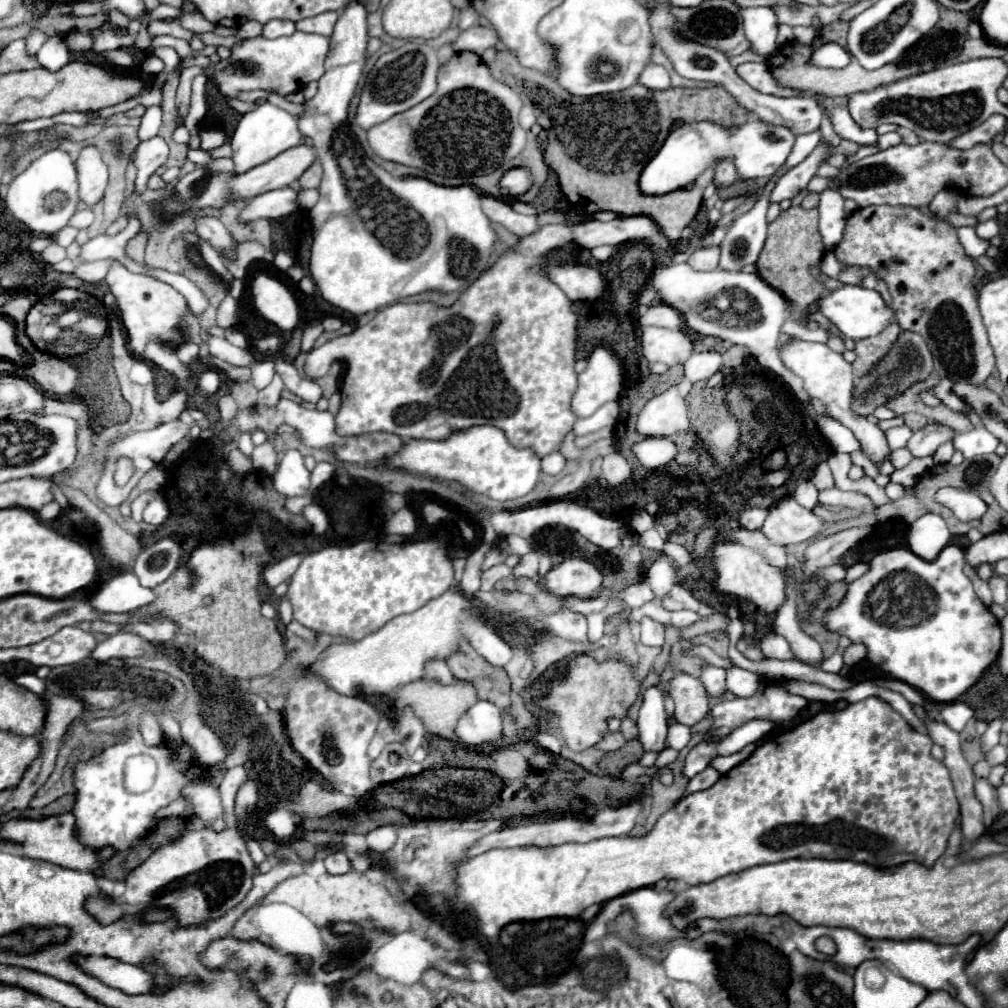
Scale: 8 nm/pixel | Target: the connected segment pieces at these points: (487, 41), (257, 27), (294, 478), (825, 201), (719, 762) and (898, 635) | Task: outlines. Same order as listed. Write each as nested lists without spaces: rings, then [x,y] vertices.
[[[476,25],[466,29],[454,45],[458,51],[472,51],[476,55],[482,55],[488,47],[494,47],[496,43],[498,43],[498,33],[492,27]]]
[[[246,21],[246,23],[238,29],[238,33],[236,33],[236,37],[238,37],[238,39],[258,37],[258,35],[262,35],[262,25],[260,25],[258,21]]]
[[[286,451],[284,453],[276,473],[272,475],[272,485],[284,497],[300,497],[300,495],[310,493],[310,471],[304,467],[304,459],[302,459],[302,455],[298,451]]]
[[[824,189],[820,195],[820,235],[824,239],[824,245],[832,251],[844,233],[846,227],[846,211],[844,211],[844,197],[836,189]]]
[[[752,743],[752,745],[748,745],[748,747],[744,747],[742,751],[738,751],[738,753],[734,753],[734,755],[730,755],[730,757],[716,757],[716,759],[712,759],[712,767],[714,769],[718,769],[722,775],[724,773],[728,773],[732,767],[736,767],[736,765],[740,765],[742,761],[746,761],[750,755],[752,755],[752,751],[756,749],[756,745]]]
[[[958,545],[944,547],[934,561],[924,561],[902,547],[878,553],[870,561],[870,569],[848,585],[838,605],[824,611],[822,625],[836,635],[848,637],[852,643],[862,643],[870,663],[894,679],[924,691],[936,703],[952,703],[966,693],[1000,651],[1000,623],[974,593],[972,581],[964,573],[964,551]]]

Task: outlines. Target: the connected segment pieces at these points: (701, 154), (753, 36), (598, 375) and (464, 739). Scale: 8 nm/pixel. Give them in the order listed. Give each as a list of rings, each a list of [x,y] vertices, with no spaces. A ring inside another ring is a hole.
[[[758,117],[742,123],[740,127],[724,127],[714,121],[684,123],[670,131],[660,151],[644,167],[644,179],[640,175],[640,189],[646,195],[664,195],[684,189],[692,185],[708,167],[716,167],[724,159],[734,163],[740,179],[772,177],[784,165],[794,139],[796,137],[788,127],[764,123]]]
[[[744,7],[740,9],[744,35],[750,41],[750,51],[764,57],[766,61],[778,51],[776,33],[778,21],[770,7]]]
[[[598,347],[588,359],[588,367],[578,375],[578,389],[570,409],[576,417],[590,417],[598,407],[616,401],[624,387],[624,369],[612,351]]]
[[[480,701],[464,717],[460,717],[454,739],[464,747],[480,747],[482,743],[498,745],[502,735],[500,709],[490,701]]]

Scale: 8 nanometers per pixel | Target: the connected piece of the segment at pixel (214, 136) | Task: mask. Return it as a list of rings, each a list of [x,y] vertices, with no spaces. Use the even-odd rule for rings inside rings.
[[[218,129],[202,131],[200,133],[200,139],[202,139],[202,149],[216,149],[216,147],[220,147],[220,145],[226,143],[224,131],[218,131]]]

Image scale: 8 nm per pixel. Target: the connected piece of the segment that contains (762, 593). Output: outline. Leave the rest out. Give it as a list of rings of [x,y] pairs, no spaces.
[[[734,541],[716,543],[712,551],[714,551],[714,567],[718,573],[718,579],[716,579],[718,591],[722,591],[726,595],[736,595],[736,597],[748,599],[748,601],[756,603],[760,609],[764,609],[766,613],[774,613],[782,605],[784,587],[786,587],[784,575],[780,569],[768,565],[758,551],[744,547],[740,543],[734,543]]]

